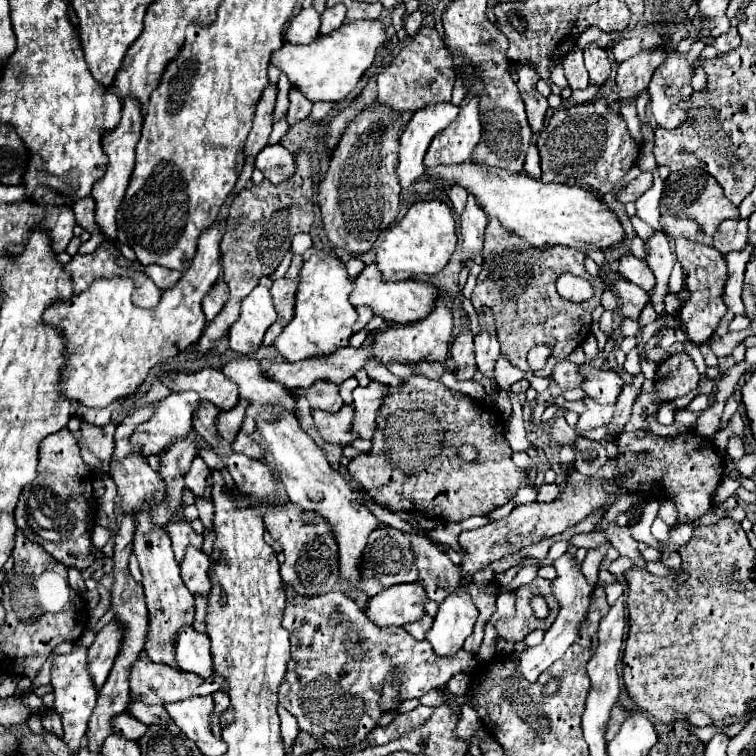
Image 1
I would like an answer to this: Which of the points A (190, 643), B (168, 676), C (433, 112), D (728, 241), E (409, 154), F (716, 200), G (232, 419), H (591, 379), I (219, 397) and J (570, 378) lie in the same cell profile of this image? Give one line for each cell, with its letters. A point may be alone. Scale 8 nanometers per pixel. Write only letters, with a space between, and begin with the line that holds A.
A
B
C E
D
F
G
H
I
J

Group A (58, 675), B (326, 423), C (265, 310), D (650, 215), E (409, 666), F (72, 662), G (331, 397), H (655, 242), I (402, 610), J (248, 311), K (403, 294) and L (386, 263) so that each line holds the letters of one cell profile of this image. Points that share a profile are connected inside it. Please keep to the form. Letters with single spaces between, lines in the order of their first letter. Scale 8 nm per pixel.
A F
B
C J
D
E
G
H
I
K
L

